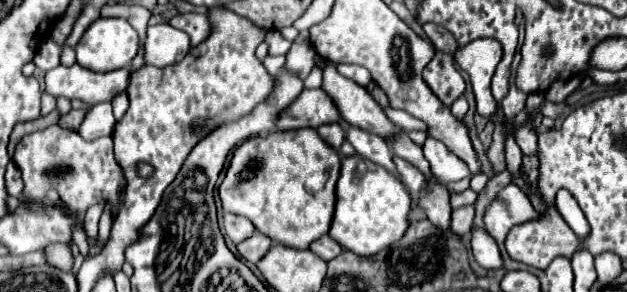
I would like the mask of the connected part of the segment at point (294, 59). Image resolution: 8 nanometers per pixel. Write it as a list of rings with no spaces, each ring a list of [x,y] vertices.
[[[292,43],[290,51],[286,53],[286,67],[294,73],[298,73],[302,79],[306,79],[306,75],[310,73],[310,69],[314,67],[314,57],[316,51],[310,43]]]

